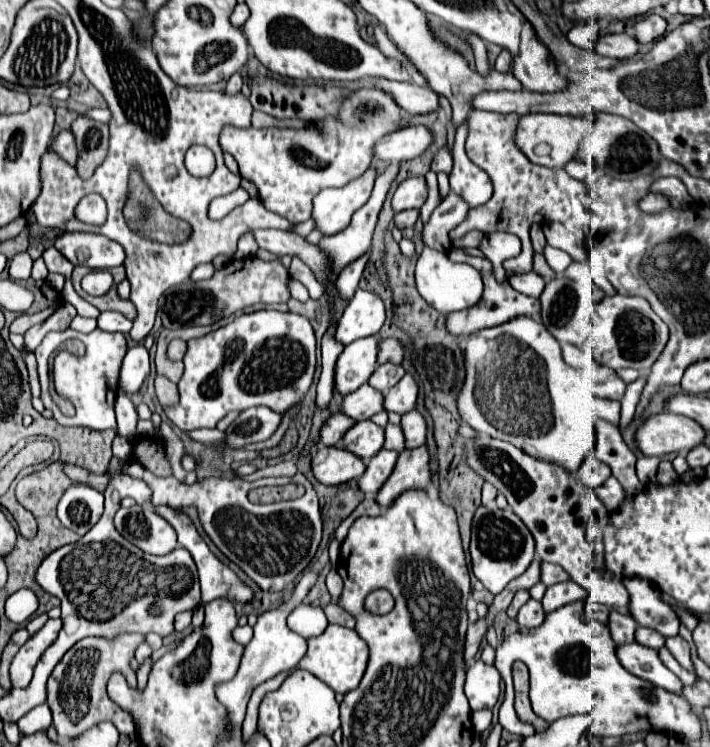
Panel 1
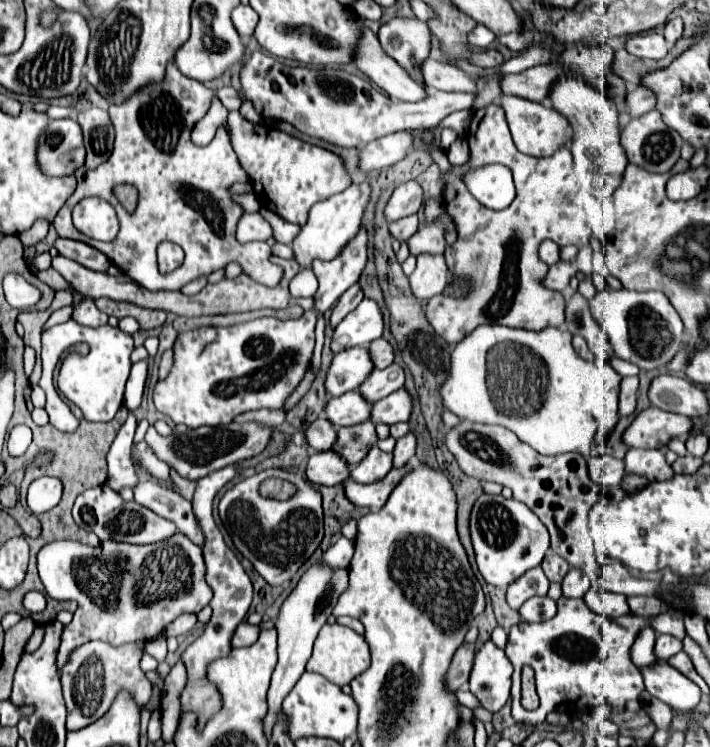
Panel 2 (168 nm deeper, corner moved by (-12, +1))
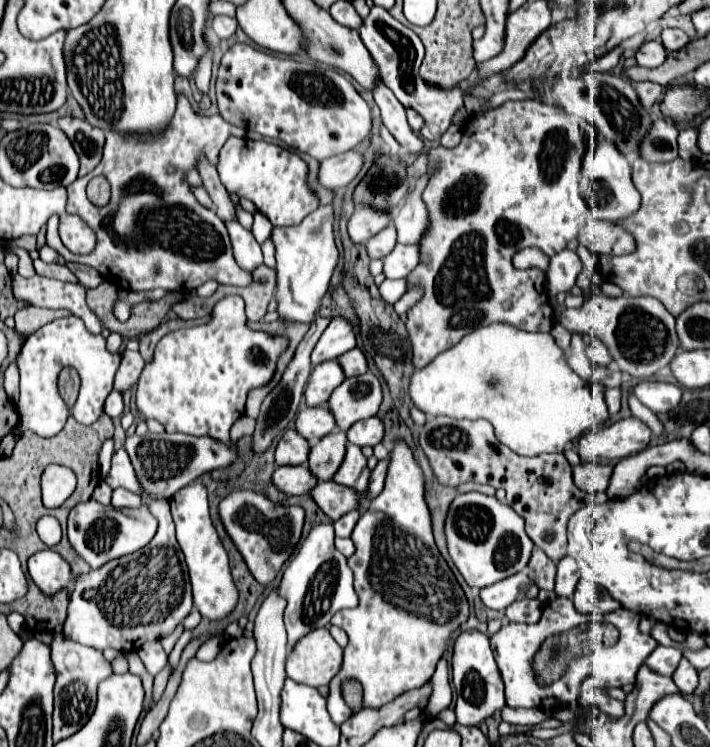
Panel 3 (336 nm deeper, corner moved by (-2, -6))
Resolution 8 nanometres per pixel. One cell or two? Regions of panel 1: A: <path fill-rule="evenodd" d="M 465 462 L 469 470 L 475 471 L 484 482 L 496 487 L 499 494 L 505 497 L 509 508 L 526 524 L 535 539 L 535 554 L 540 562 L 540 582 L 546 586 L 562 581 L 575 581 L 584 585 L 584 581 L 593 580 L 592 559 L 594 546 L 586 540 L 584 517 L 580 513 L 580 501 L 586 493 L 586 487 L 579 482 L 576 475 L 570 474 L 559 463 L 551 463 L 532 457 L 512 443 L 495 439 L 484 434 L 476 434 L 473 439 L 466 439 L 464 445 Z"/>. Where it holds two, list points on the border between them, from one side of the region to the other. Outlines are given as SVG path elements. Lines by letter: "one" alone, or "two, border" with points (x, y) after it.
A: two, border (541, 561), (545, 560), (557, 564), (570, 579)

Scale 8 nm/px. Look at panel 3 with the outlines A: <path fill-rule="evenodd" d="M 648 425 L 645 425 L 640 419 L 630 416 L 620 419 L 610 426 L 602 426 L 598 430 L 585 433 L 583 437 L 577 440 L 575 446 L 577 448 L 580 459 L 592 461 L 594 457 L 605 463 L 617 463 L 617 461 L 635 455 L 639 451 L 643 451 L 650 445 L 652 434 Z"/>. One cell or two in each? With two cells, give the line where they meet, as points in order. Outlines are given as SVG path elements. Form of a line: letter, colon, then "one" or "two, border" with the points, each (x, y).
A: one

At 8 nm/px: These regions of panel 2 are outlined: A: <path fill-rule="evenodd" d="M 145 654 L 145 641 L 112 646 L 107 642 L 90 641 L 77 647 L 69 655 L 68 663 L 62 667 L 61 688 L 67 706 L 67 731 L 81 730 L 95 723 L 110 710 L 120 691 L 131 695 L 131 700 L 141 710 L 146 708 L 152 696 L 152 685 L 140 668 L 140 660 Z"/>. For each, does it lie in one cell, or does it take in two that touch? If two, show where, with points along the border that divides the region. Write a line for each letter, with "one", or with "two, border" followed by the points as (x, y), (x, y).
A: one

